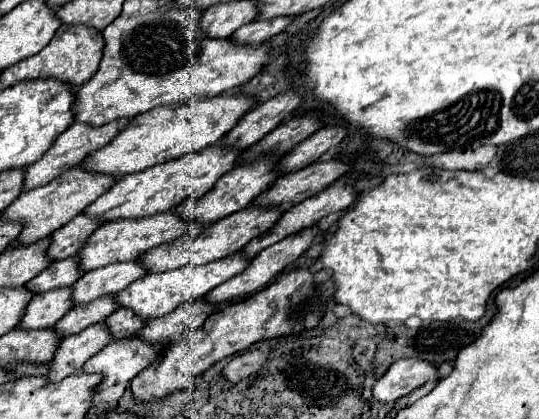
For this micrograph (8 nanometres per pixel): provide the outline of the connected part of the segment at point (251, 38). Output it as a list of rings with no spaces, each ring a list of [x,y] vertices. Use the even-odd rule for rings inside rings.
[[[279,16],[273,20],[253,20],[251,24],[241,26],[231,38],[245,44],[259,44],[269,40],[275,34],[285,32],[285,28],[295,20],[295,16]]]

